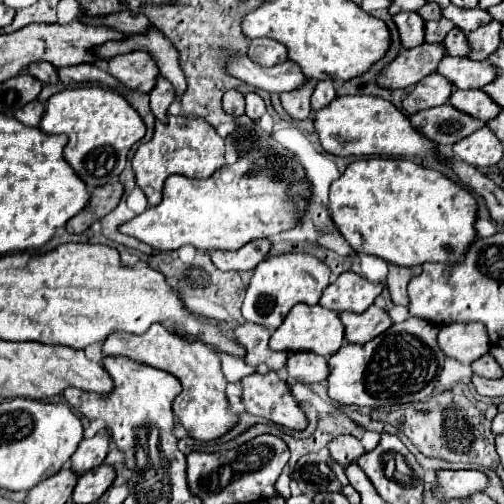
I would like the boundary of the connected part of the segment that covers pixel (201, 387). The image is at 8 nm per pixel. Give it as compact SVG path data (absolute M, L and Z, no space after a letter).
M160 323L152 325L150 331L142 335L132 333L114 333L110 335L102 345L104 355L124 355L130 359L136 359L140 363L146 363L150 367L162 369L172 373L180 385L182 393L180 399L174 399L174 417L180 425L188 429L188 435L196 441L214 441L226 435L230 429L236 427L238 415L230 413L228 399L226 399L226 377L220 369L218 355L208 349L200 341L184 341L180 335L174 335L166 331Z

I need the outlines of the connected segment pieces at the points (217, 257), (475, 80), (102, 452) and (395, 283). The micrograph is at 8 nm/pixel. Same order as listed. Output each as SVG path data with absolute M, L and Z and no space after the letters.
M254 239L236 251L212 251L212 263L220 271L252 271L270 251L268 239Z
M444 57L438 63L436 73L446 77L456 89L482 89L498 75L490 63L472 61L466 57Z
M102 431L102 433L96 433L92 439L82 439L80 447L76 449L76 453L72 455L70 459L70 465L72 469L82 475L86 469L94 469L98 467L104 457L108 455L108 449L110 449L110 433L108 431Z
M390 265L390 273L388 273L388 291L392 295L392 303L394 305L404 305L408 307L408 283L414 276L418 276L422 272L422 265L412 267L398 267L398 265Z

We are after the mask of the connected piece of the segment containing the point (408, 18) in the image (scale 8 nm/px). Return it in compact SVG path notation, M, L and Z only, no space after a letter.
M396 13L394 17L394 23L398 27L398 33L400 33L400 43L404 49L412 49L420 43L424 43L422 39L422 25L424 21L418 19L416 13Z

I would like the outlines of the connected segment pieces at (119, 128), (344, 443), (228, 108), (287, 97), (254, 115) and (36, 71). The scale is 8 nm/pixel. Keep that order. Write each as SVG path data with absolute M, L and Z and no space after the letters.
M74 87L74 89L64 89L64 91L52 95L46 103L46 115L42 117L40 129L44 133L68 135L68 145L64 149L64 157L90 189L118 181L118 175L126 167L128 151L132 149L134 143L138 143L146 135L146 125L140 119L140 115L136 113L136 109L116 91L102 89L102 87Z
M340 435L334 441L330 441L328 451L332 453L332 457L342 467L348 467L352 461L356 461L358 457L362 457L366 453L362 443L358 439L354 439L354 437L350 437L350 435Z
M230 89L222 97L222 109L234 117L244 115L244 95L236 89Z
M308 81L308 83L304 83L302 87L298 87L294 91L282 93L280 101L282 101L284 111L292 119L308 119L310 113L312 113L312 109L310 109L310 95L312 95L312 91L314 91L314 81Z
M248 93L246 95L246 115L252 119L252 121L258 121L266 111L266 105L262 101L260 95L256 93Z
M44 61L30 63L26 67L26 73L40 79L42 83L58 83L58 75L56 75L56 69L54 69L52 63L44 63Z

